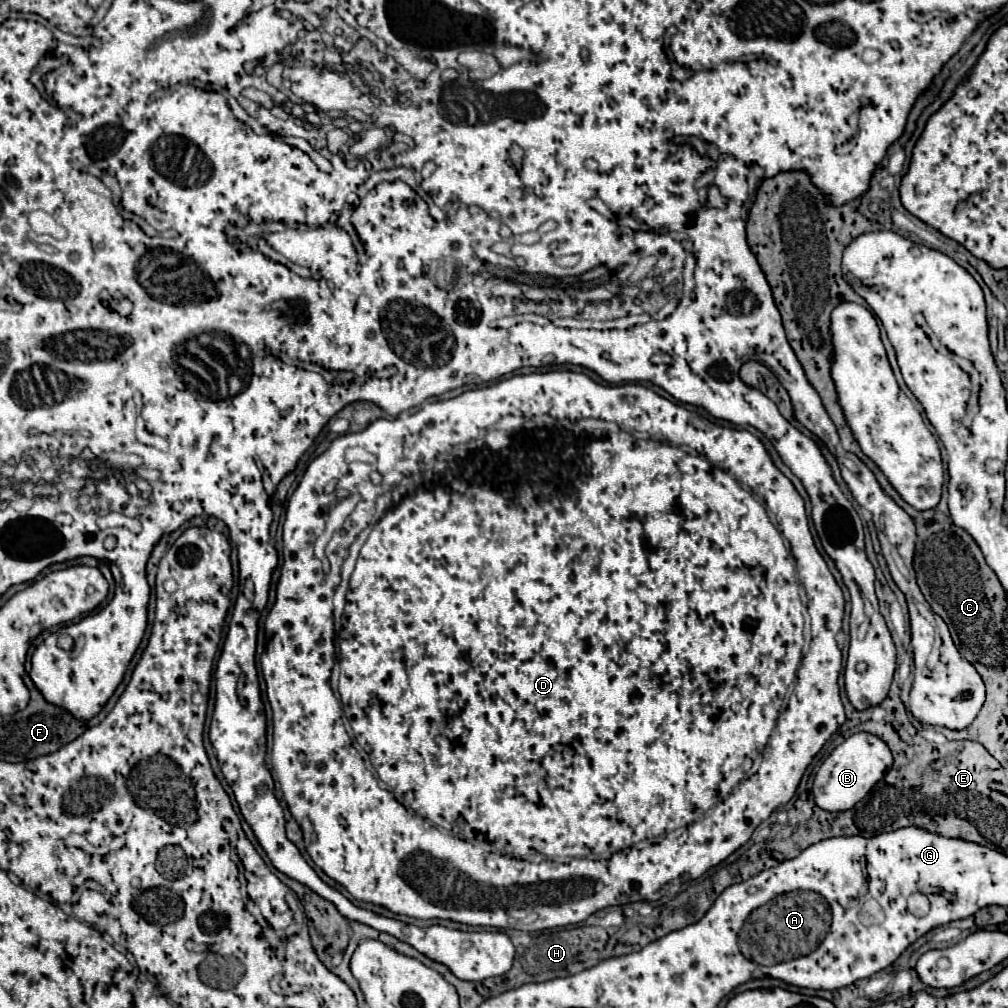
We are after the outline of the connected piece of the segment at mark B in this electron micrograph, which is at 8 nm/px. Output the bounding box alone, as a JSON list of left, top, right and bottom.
[814,733,892,811]

